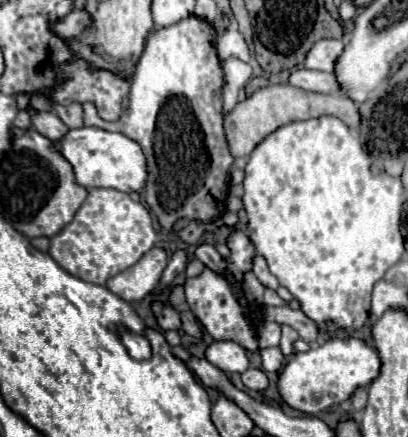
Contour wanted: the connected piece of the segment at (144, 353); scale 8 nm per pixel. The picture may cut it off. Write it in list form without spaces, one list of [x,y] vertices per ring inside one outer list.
[[[121,330],[121,338],[123,338],[123,344],[125,344],[127,352],[131,354],[131,358],[147,360],[151,356],[151,346],[145,336],[135,336],[129,330]]]

